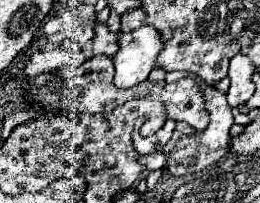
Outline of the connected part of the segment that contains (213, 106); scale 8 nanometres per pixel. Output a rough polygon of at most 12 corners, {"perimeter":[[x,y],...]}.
{"perimeter":[[202,83],[210,123],[176,123],[164,147],[170,175],[192,175],[228,151],[232,109]]}

